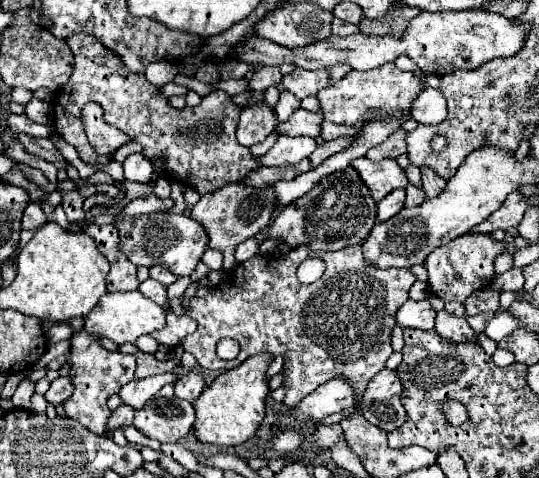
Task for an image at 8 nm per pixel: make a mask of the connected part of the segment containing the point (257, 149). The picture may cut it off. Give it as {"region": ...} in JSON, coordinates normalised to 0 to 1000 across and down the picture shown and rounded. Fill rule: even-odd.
{"region":[[[512,270],[492,291],[492,295],[473,301],[464,308],[464,314],[471,328],[482,328],[494,322],[514,295],[518,282],[512,278]]]}

